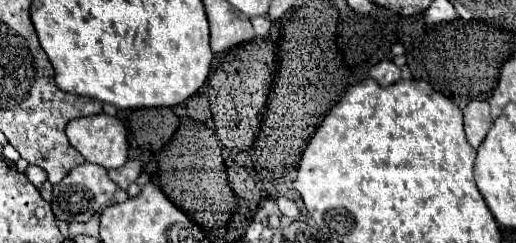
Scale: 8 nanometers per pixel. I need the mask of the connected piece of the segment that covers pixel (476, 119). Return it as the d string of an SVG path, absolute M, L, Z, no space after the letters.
M474 100L464 108L464 132L466 132L468 142L474 148L478 148L484 142L490 130L490 124L492 124L492 118L490 118L488 102Z

